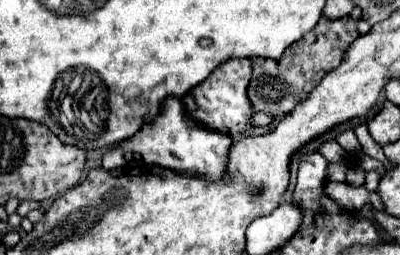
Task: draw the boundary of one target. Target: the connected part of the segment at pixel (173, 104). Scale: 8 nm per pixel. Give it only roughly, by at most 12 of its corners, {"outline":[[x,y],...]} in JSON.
{"outline":[[183,99],[103,155],[119,169],[127,151],[149,165],[215,181],[229,135],[187,119]]}

